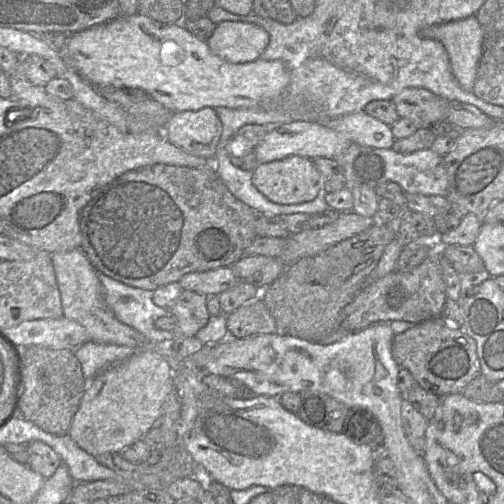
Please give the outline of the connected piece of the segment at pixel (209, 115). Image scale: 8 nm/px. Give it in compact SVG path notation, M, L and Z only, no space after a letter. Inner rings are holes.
M204 107L196 111L173 113L161 130L170 143L191 155L211 161L213 166L213 158L222 133L222 124L214 108Z

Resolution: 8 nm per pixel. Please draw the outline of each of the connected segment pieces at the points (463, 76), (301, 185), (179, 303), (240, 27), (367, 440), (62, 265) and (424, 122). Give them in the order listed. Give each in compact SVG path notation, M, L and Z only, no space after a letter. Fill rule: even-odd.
M476 15L427 26L420 33L422 37L438 40L443 44L454 77L464 90L472 92L483 53L484 38Z
M302 156L259 164L253 171L252 183L270 201L281 205L310 202L322 191L322 178L314 161Z
M188 290L182 291L169 311L177 318L176 335L183 337L196 336L210 318L206 295Z
M224 21L217 24L207 44L223 60L232 64L244 64L258 60L269 40L268 32L259 25Z
M363 407L349 408L342 432L356 444L382 448L383 431L377 417Z
M74 249L57 252L51 255L51 259L61 295L63 316L82 325L89 340L137 347L139 340L136 339L136 332L132 330L131 326L120 322L107 306L104 290L98 278L99 272L92 266L83 251Z
M405 88L392 98L400 118L411 120L419 128L447 121L449 108L445 100L424 88Z

